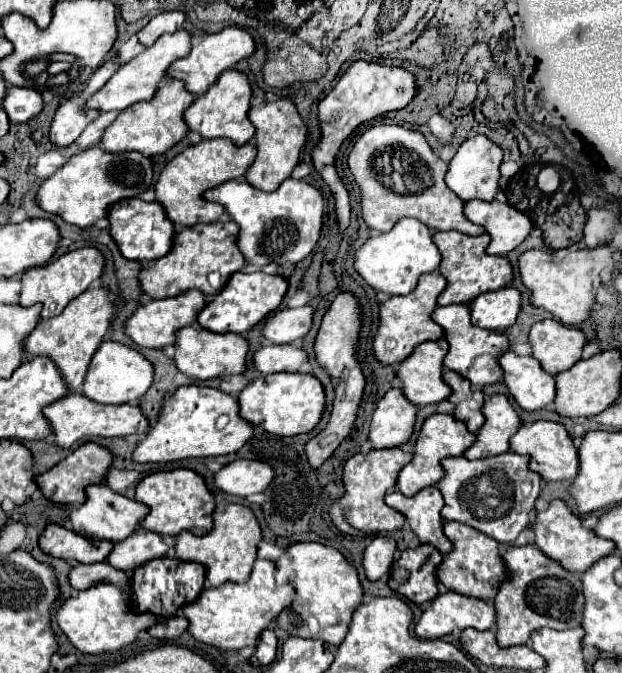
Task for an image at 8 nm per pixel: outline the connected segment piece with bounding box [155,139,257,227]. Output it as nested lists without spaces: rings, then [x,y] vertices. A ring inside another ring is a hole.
[[[205,139],[197,145],[187,147],[161,171],[155,185],[157,203],[165,207],[171,221],[179,227],[191,227],[197,223],[215,223],[219,217],[225,215],[225,209],[219,203],[207,201],[203,193],[229,179],[241,179],[243,173],[247,173],[247,169],[251,167],[251,161],[255,161],[255,153],[257,149],[253,143],[237,147],[227,139]]]

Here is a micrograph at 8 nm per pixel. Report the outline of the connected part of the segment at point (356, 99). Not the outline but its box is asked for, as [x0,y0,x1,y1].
[313,61,419,229]

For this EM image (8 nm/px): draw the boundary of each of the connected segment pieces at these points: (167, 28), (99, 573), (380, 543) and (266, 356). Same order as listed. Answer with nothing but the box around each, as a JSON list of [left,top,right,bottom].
[[137,11,187,45],[69,563,131,589],[363,537,397,579],[253,345,307,375]]

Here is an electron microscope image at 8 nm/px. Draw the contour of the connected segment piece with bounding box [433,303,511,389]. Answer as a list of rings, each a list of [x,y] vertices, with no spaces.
[[[449,305],[449,307],[437,307],[433,311],[433,321],[437,321],[445,329],[445,339],[449,341],[449,353],[443,361],[443,365],[451,371],[457,371],[465,379],[469,379],[475,387],[485,387],[503,381],[503,373],[499,367],[499,355],[511,349],[509,337],[501,331],[493,329],[481,329],[477,325],[471,325],[471,309],[469,305]]]

